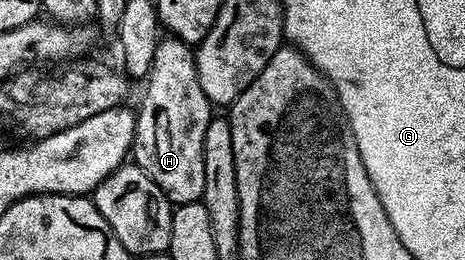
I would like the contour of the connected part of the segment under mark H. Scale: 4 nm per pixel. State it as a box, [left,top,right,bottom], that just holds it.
[131,37,214,202]

